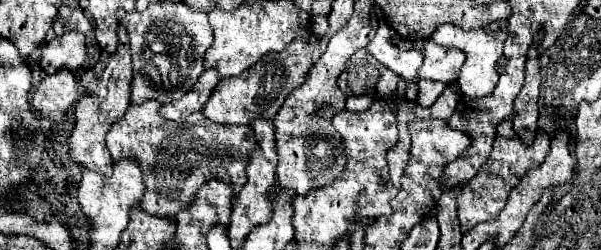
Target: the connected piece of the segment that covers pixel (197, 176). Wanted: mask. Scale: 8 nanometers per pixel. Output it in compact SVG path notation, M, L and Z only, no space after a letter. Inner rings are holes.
M150 100L144 102L140 106L130 104L124 118L118 120L112 130L106 136L106 146L112 154L114 162L120 160L136 160L142 174L144 174L144 184L146 184L146 194L140 202L140 208L152 216L158 218L174 218L180 210L186 210L186 206L190 206L190 202L194 200L194 194L200 190L200 186L208 180L222 180L222 182L230 182L234 184L234 194L238 194L238 190L246 184L246 166L250 160L250 154L254 152L254 132L250 130L250 126L226 126L226 124L214 124L208 118L196 118L192 116L188 120L188 124L176 124L170 120L164 120L158 114L158 108L162 104Z

